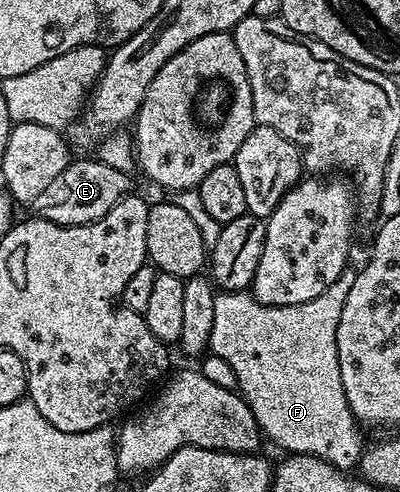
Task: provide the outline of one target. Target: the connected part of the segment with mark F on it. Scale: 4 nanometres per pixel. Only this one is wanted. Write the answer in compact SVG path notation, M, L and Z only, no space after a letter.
M346 269L324 292L320 292L320 296L316 296L316 300L308 300L304 304L296 304L295 306L265 306L260 304L253 293L250 292L218 292L216 293L216 312L214 313L212 323L212 334L210 336L209 353L215 354L222 362L230 365L230 370L234 373L234 378L238 381L236 390L238 394L245 399L245 402L252 410L256 424L261 433L271 438L276 445L286 450L290 454L307 454L313 458L319 458L325 462L330 462L336 469L347 472L353 471L361 463L362 451L364 449L364 441L358 435L360 429L359 423L356 421L354 413L350 410L350 401L348 396L344 396L344 384L340 384L340 360L336 352L336 324L340 324L340 311L344 308L344 300L348 300L348 291L352 288L352 280L355 271Z

